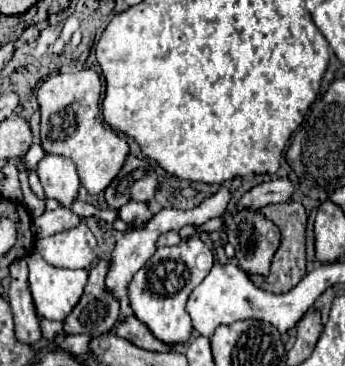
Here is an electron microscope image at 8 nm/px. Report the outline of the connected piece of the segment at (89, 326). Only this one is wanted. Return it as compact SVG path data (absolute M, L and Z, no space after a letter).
M99 261L89 271L89 281L81 301L63 321L63 335L97 337L115 327L119 317L119 303L107 291L103 291L107 267L109 261Z

